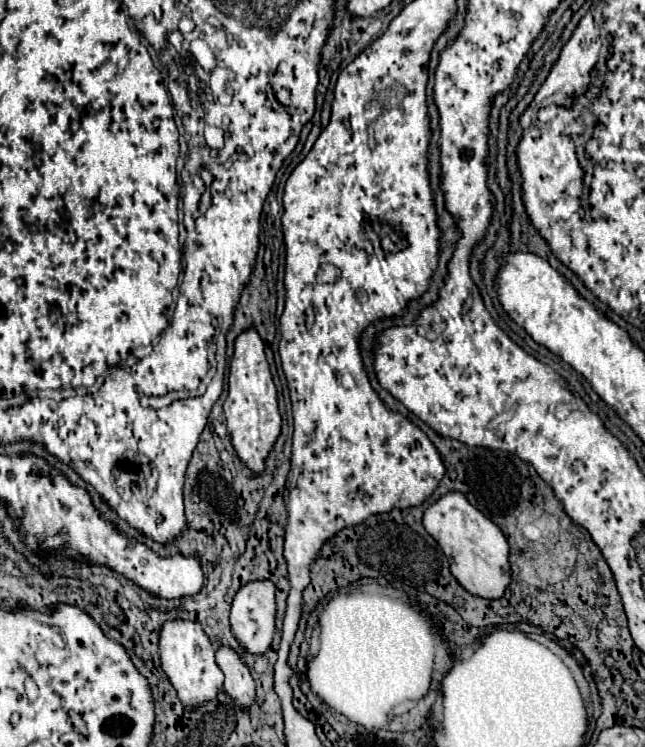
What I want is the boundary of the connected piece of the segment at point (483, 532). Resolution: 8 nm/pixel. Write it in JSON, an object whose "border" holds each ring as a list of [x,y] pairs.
{"border":[[[449,492],[441,496],[425,510],[423,526],[437,540],[449,560],[449,570],[467,592],[473,592],[473,596],[481,596],[485,600],[499,600],[505,594],[511,584],[507,538],[497,524],[471,506],[463,494]]]}

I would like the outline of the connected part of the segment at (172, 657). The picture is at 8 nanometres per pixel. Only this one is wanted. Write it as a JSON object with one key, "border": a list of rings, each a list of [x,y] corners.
{"border":[[[167,622],[159,638],[159,656],[161,670],[173,684],[177,698],[185,704],[185,708],[201,708],[221,690],[223,674],[215,664],[213,646],[197,622]]]}

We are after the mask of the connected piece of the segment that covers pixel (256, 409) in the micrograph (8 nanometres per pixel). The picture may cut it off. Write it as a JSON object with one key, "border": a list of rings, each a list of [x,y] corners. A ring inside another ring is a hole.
{"border":[[[251,328],[235,340],[235,354],[229,364],[229,396],[223,404],[227,418],[227,430],[231,444],[239,460],[251,470],[253,476],[265,470],[265,460],[273,452],[273,446],[281,432],[281,416],[277,410],[277,390],[269,372],[269,364],[263,352],[263,340]]]}

